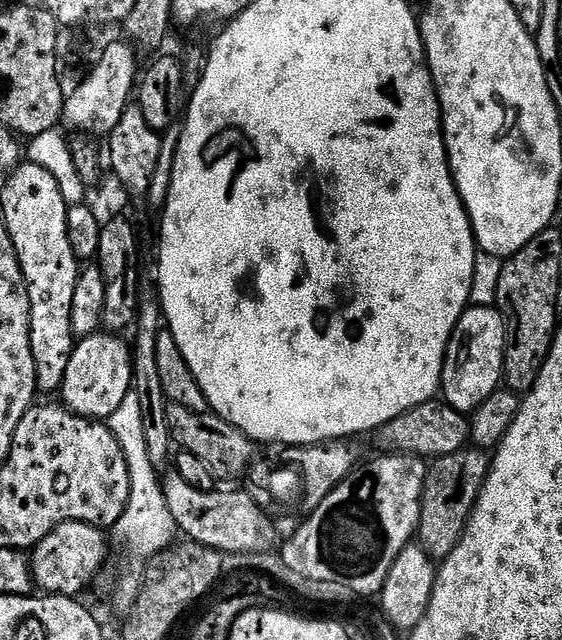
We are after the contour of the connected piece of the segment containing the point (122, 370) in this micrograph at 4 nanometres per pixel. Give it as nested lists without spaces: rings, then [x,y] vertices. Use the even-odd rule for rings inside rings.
[[[102,335],[85,336],[73,347],[58,392],[60,396],[64,395],[62,404],[69,411],[90,420],[104,422],[118,409],[126,394],[133,391],[134,356],[129,345],[127,348],[118,337]]]

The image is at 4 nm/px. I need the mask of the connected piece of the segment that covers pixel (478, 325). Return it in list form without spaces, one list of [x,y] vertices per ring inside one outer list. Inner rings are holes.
[[[491,305],[481,308],[480,318],[463,316],[455,322],[440,379],[443,401],[452,409],[465,414],[473,413],[499,389],[503,381],[505,338],[504,320]]]

